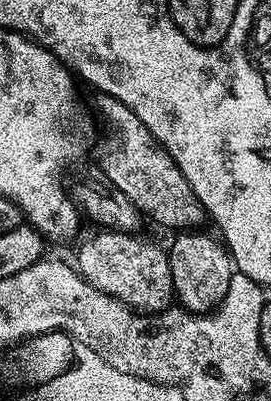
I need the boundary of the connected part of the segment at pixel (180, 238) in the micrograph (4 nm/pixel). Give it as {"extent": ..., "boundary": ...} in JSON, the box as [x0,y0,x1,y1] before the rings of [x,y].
{"extent":[168,228,236,314],"boundary":[[[191,228],[175,233],[171,237],[174,239],[171,240],[170,246],[168,245],[177,305],[192,314],[217,311],[236,272],[229,250],[213,233],[205,234],[204,231],[202,228]]]}

